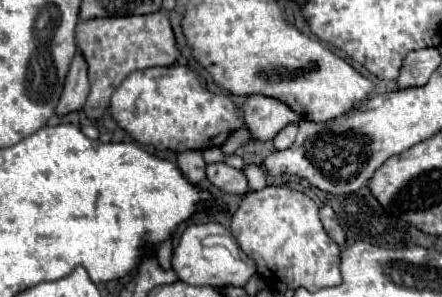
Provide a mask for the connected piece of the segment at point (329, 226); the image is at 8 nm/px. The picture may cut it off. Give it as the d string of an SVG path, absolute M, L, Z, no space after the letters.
M322 205L322 207L320 207L320 221L322 221L326 233L328 233L338 245L346 241L346 235L344 235L344 231L342 231L342 227L338 225L338 221L336 221L334 211L332 211L330 205Z

